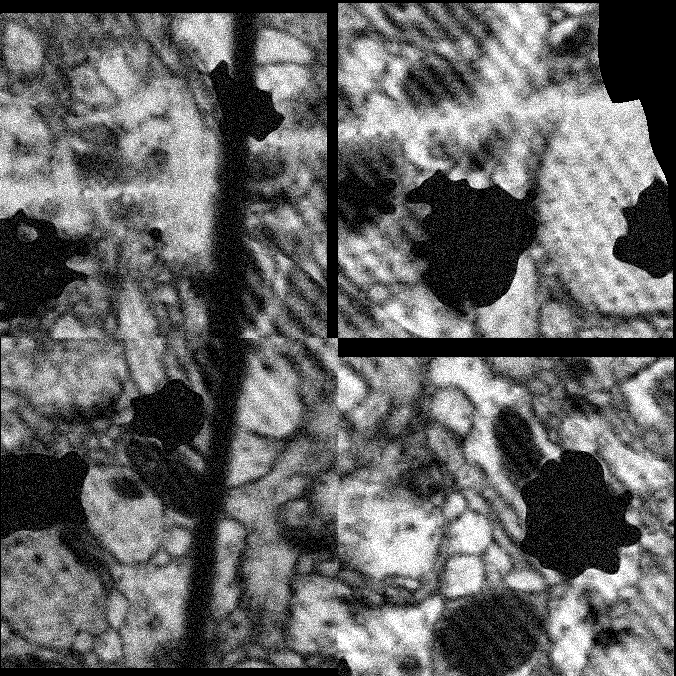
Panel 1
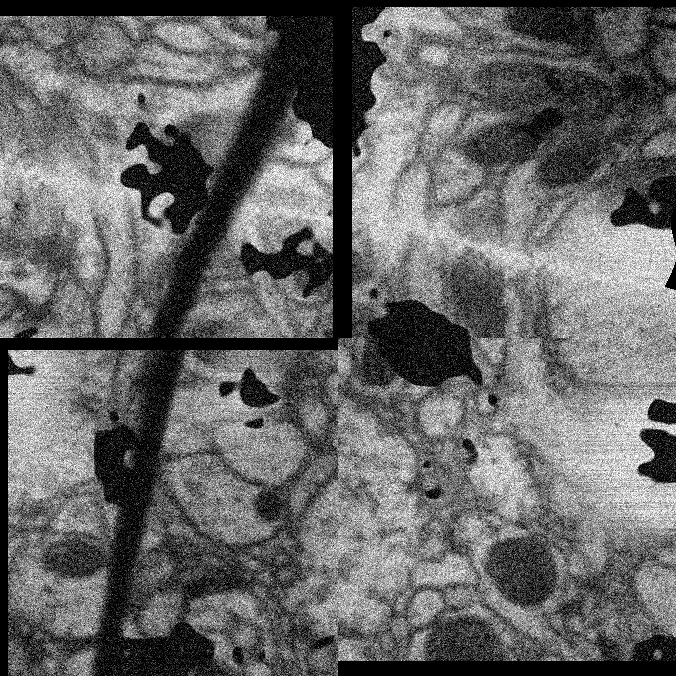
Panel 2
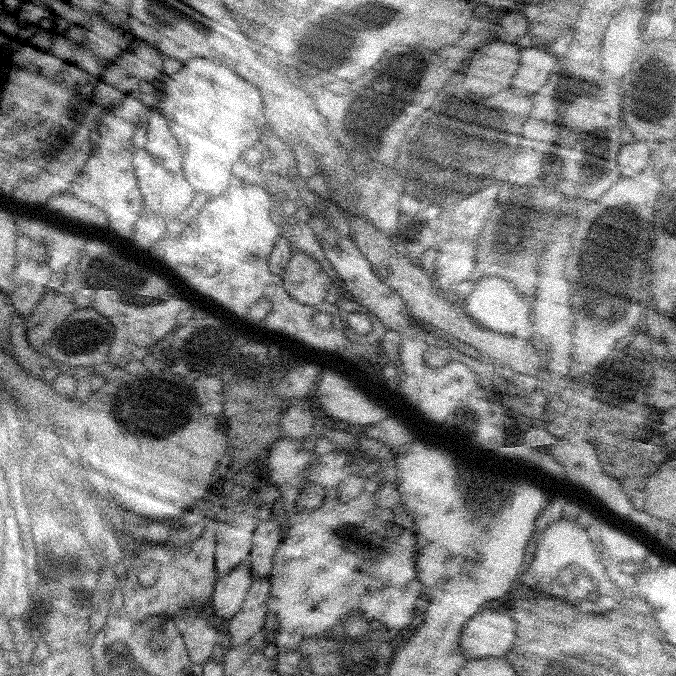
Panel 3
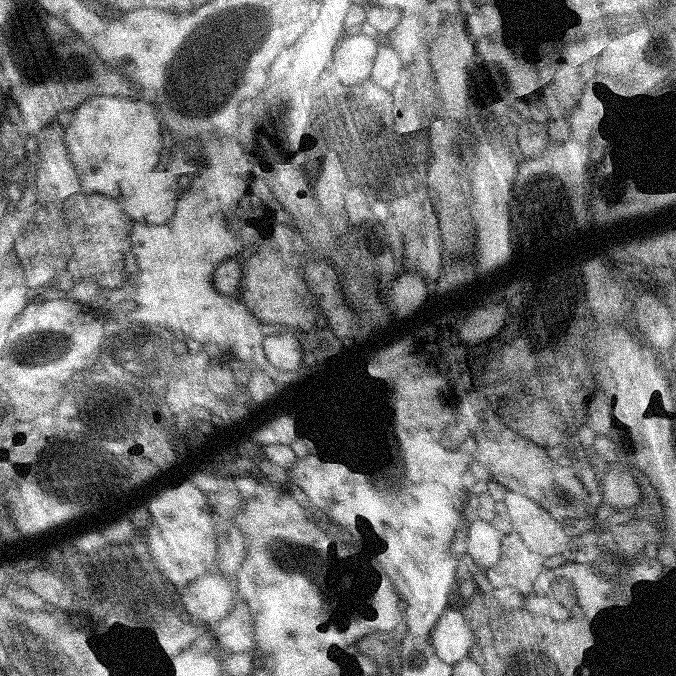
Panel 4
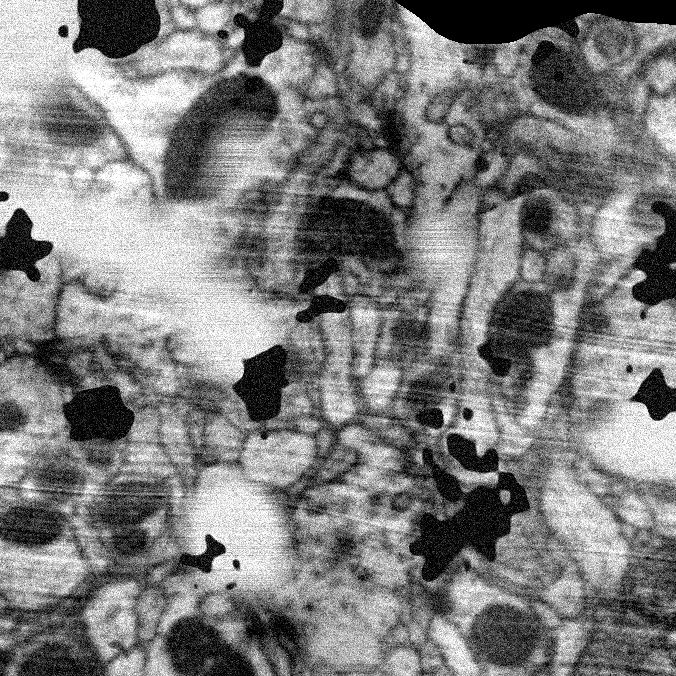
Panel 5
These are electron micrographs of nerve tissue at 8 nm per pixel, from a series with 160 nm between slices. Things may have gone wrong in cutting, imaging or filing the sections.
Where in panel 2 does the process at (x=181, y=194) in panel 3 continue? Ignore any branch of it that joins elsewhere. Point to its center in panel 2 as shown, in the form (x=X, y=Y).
(x=73, y=355)

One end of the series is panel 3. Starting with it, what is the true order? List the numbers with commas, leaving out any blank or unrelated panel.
3, 4, 5, 2, 1

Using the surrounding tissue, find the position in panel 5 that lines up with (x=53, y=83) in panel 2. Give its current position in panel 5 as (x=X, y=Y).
(x=101, y=86)

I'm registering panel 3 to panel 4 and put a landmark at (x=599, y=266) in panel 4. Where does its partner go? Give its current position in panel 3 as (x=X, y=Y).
(x=675, y=367)

